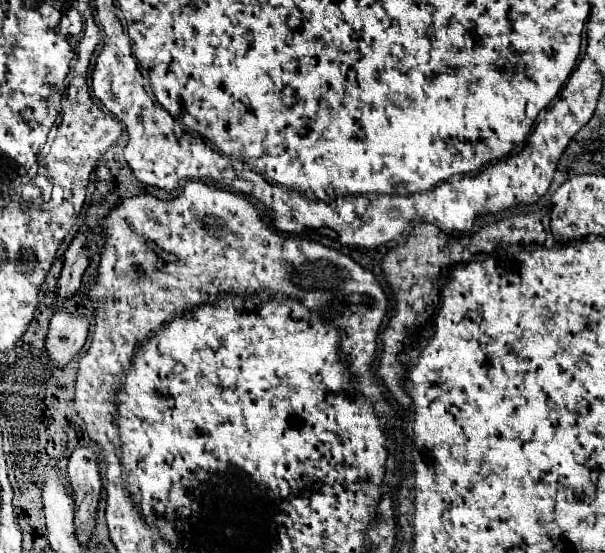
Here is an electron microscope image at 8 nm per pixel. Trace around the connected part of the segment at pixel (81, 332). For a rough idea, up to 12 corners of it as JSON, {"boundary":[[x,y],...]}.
{"boundary":[[61,311],[47,333],[47,353],[63,369],[85,345],[85,317]]}

